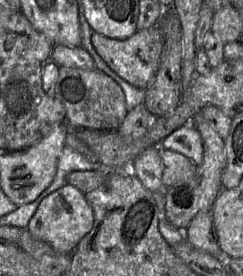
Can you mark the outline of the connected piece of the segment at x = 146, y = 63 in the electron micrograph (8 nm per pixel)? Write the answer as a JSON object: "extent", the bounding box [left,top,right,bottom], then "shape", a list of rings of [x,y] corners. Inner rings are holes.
{"extent":[91,25,163,89],"shape":[[[158,25],[137,30],[132,36],[123,40],[108,38],[93,32],[91,43],[104,62],[126,82],[142,89],[150,85],[157,72],[163,49],[162,32]]]}

